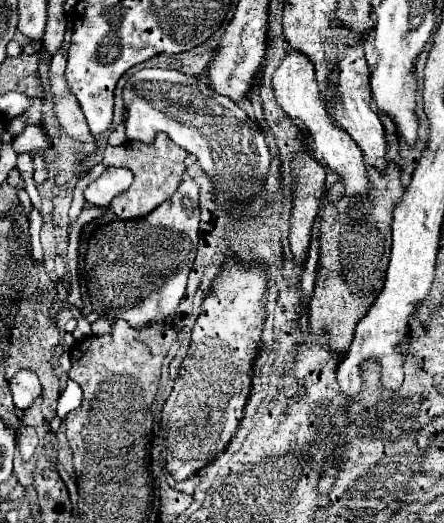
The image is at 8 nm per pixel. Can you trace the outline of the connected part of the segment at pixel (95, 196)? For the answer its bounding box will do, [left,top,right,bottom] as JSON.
[84,168,134,208]

